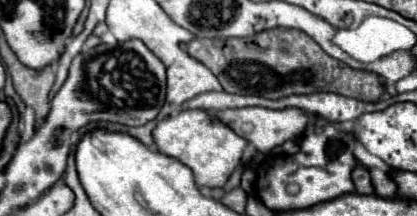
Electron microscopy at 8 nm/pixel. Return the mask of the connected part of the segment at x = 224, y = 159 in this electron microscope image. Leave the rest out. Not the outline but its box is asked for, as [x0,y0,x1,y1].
[154,110,248,188]

